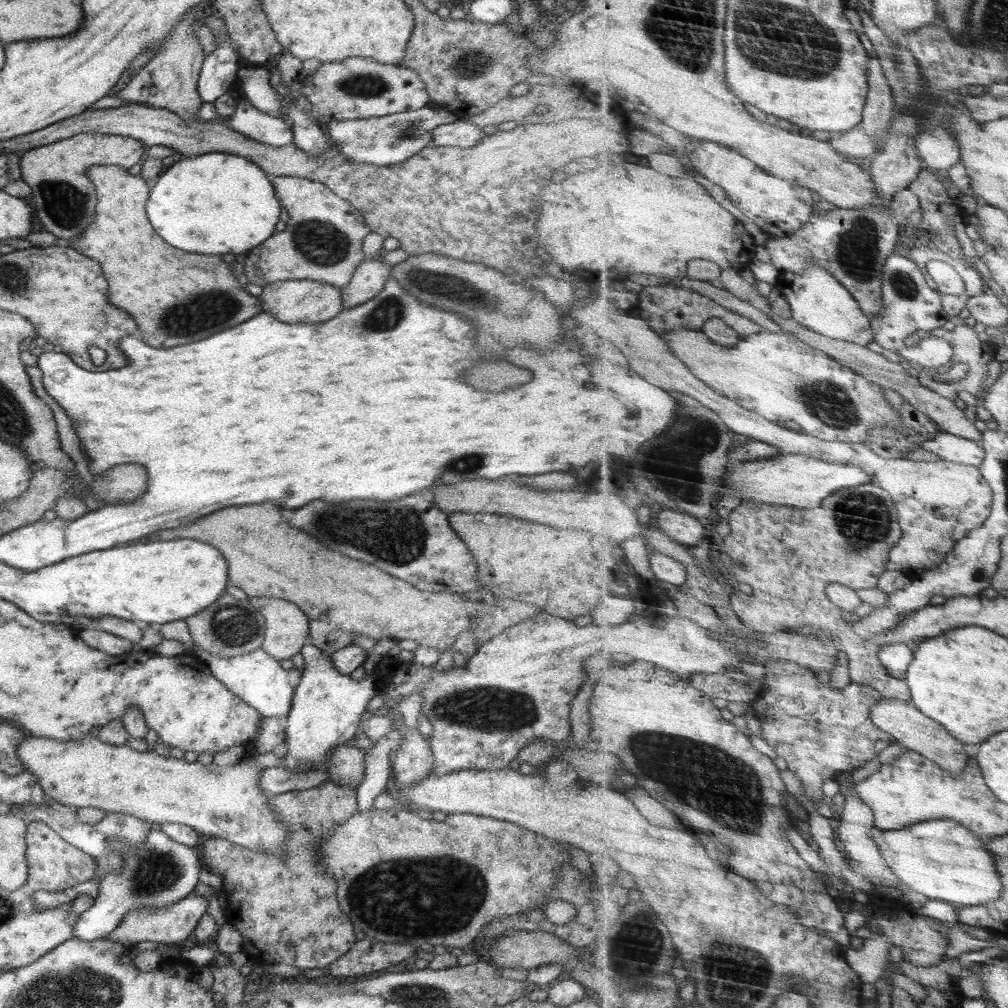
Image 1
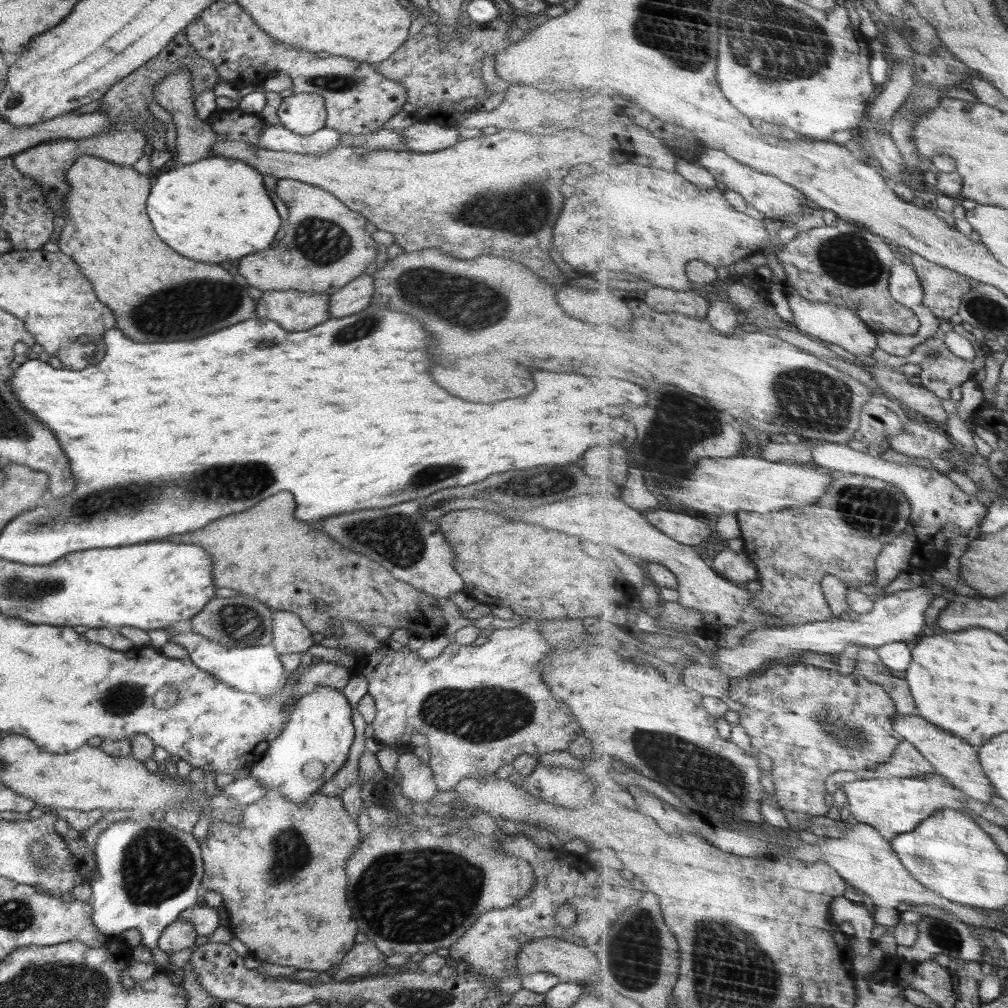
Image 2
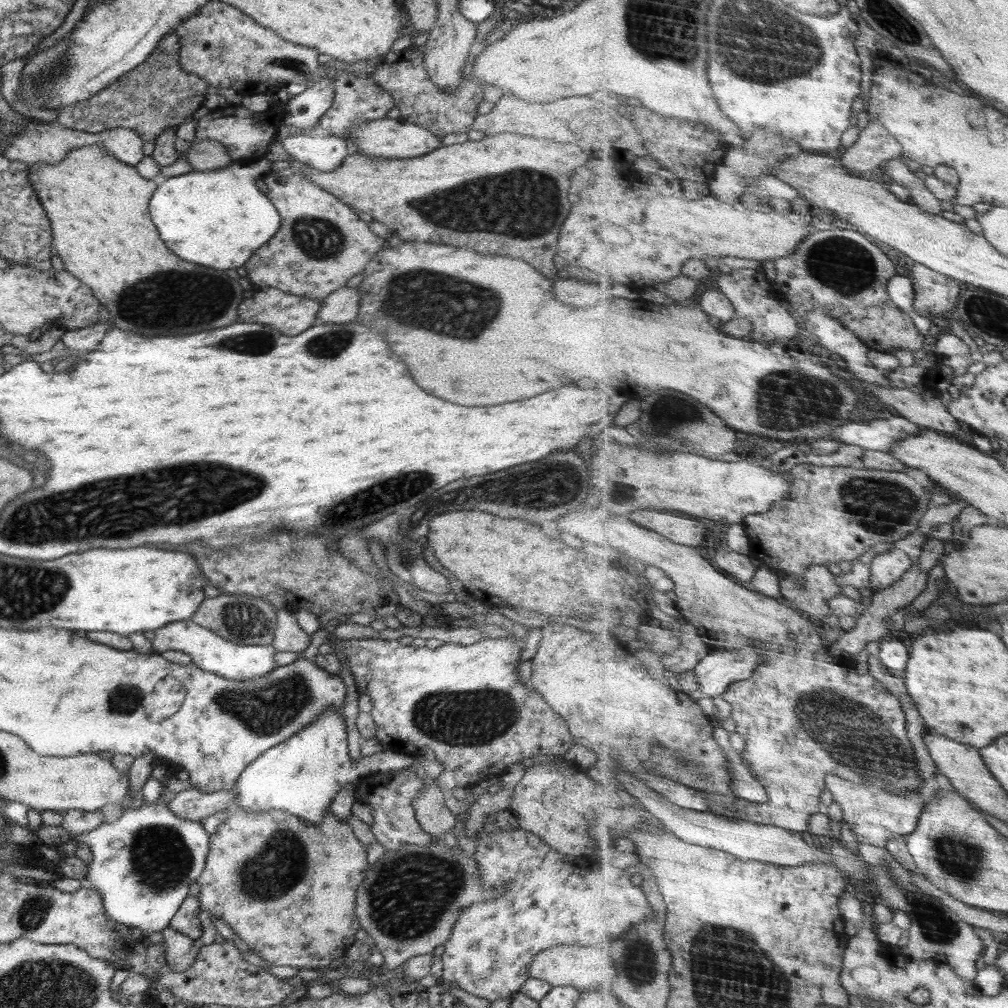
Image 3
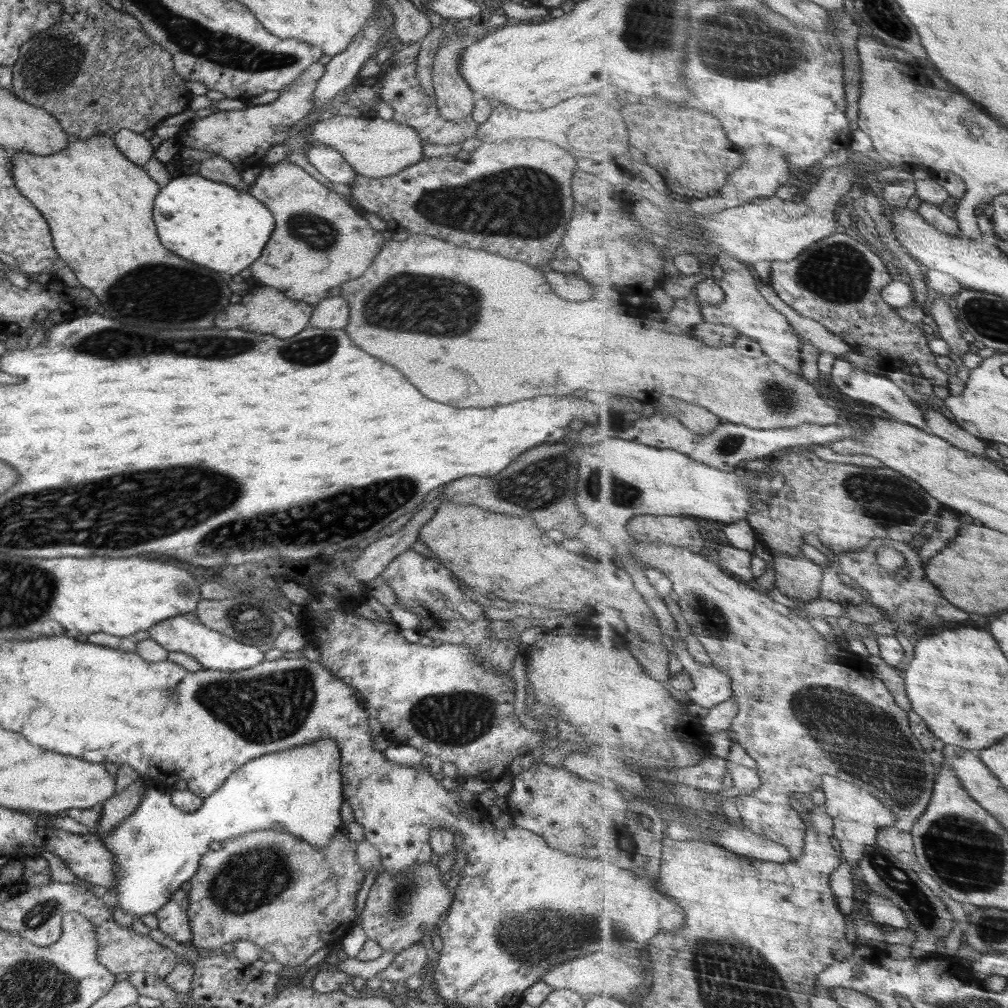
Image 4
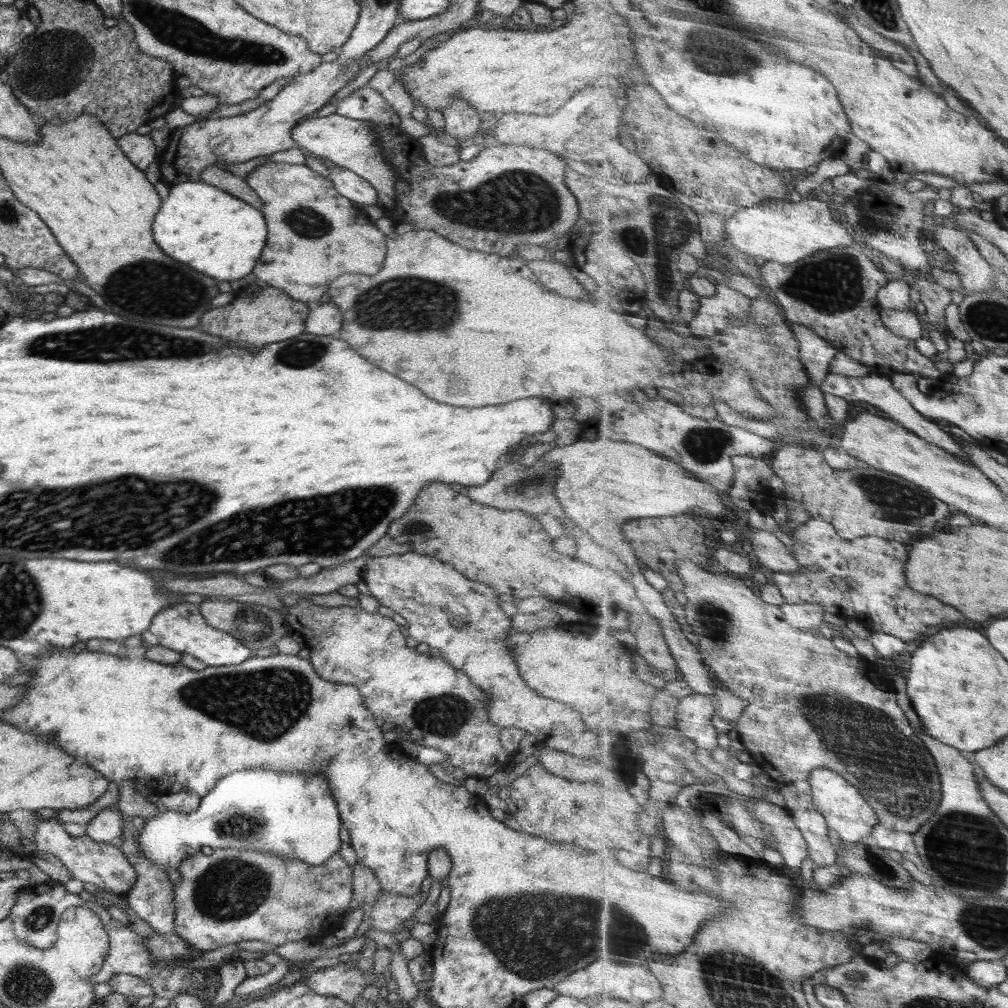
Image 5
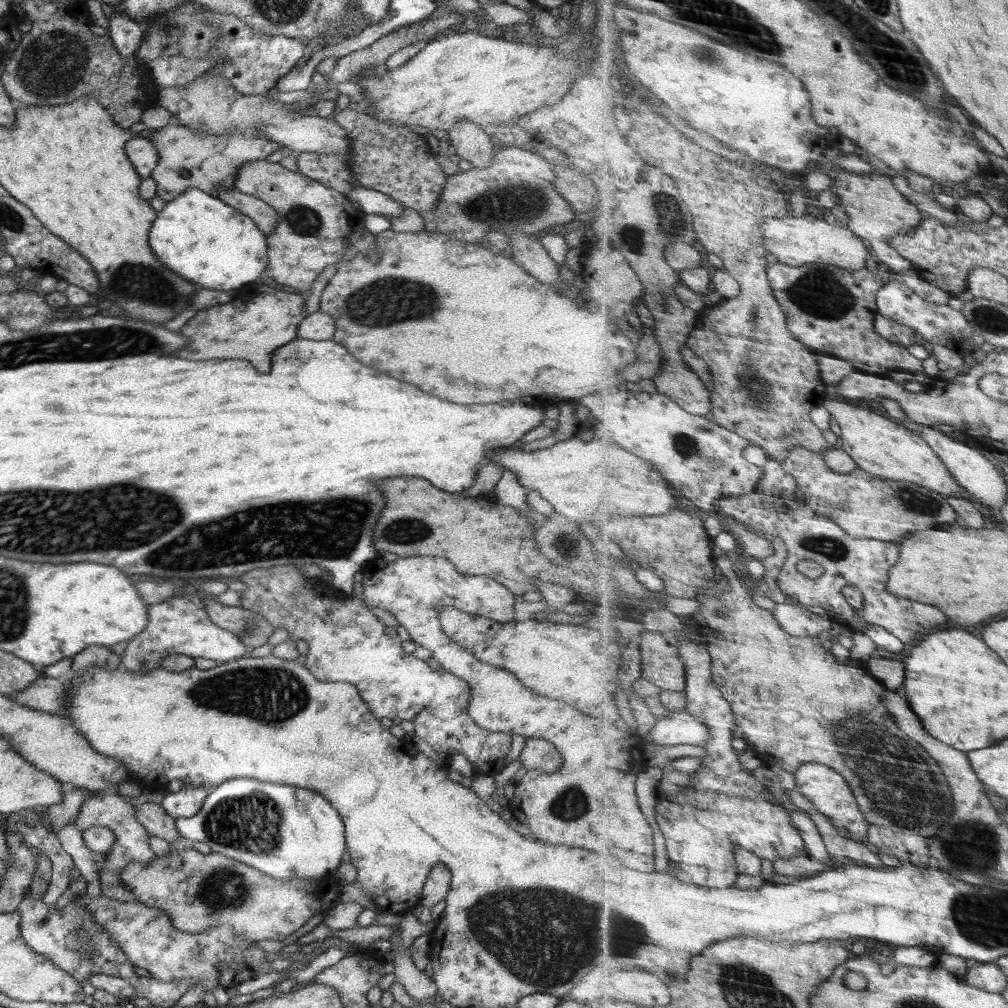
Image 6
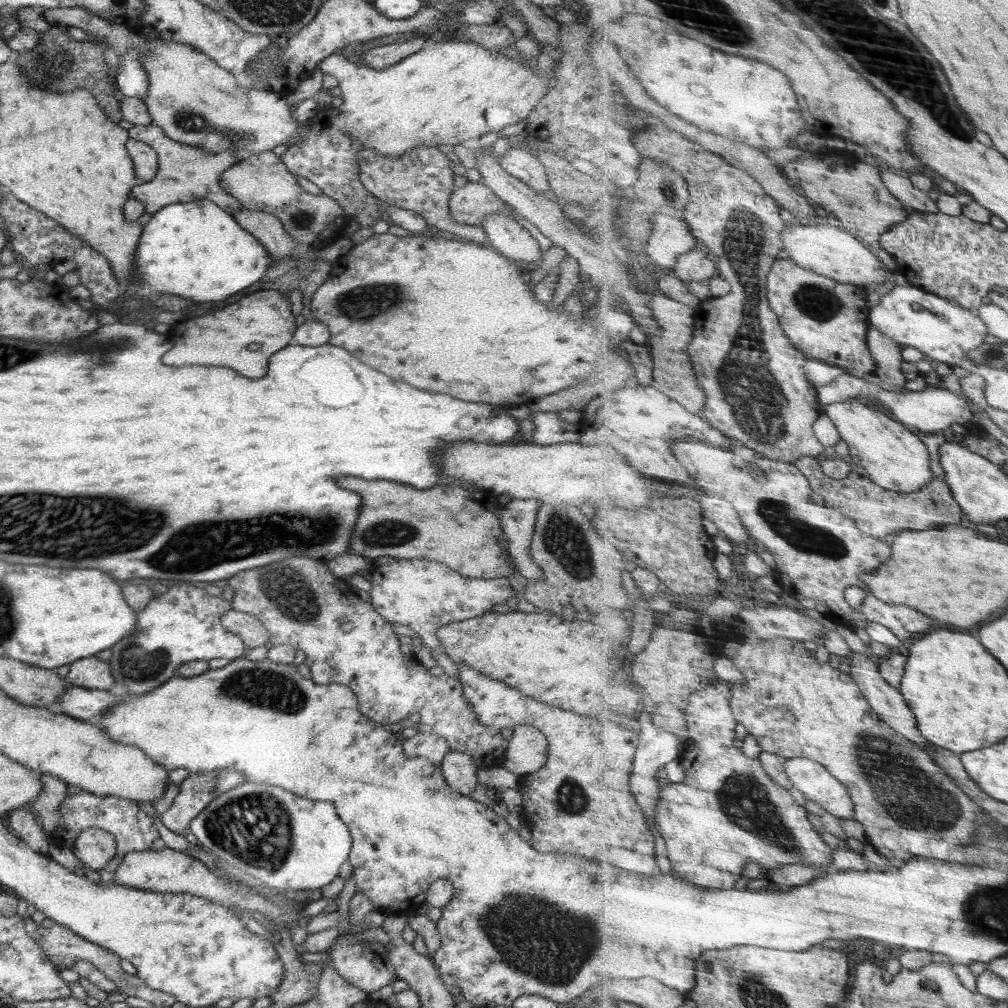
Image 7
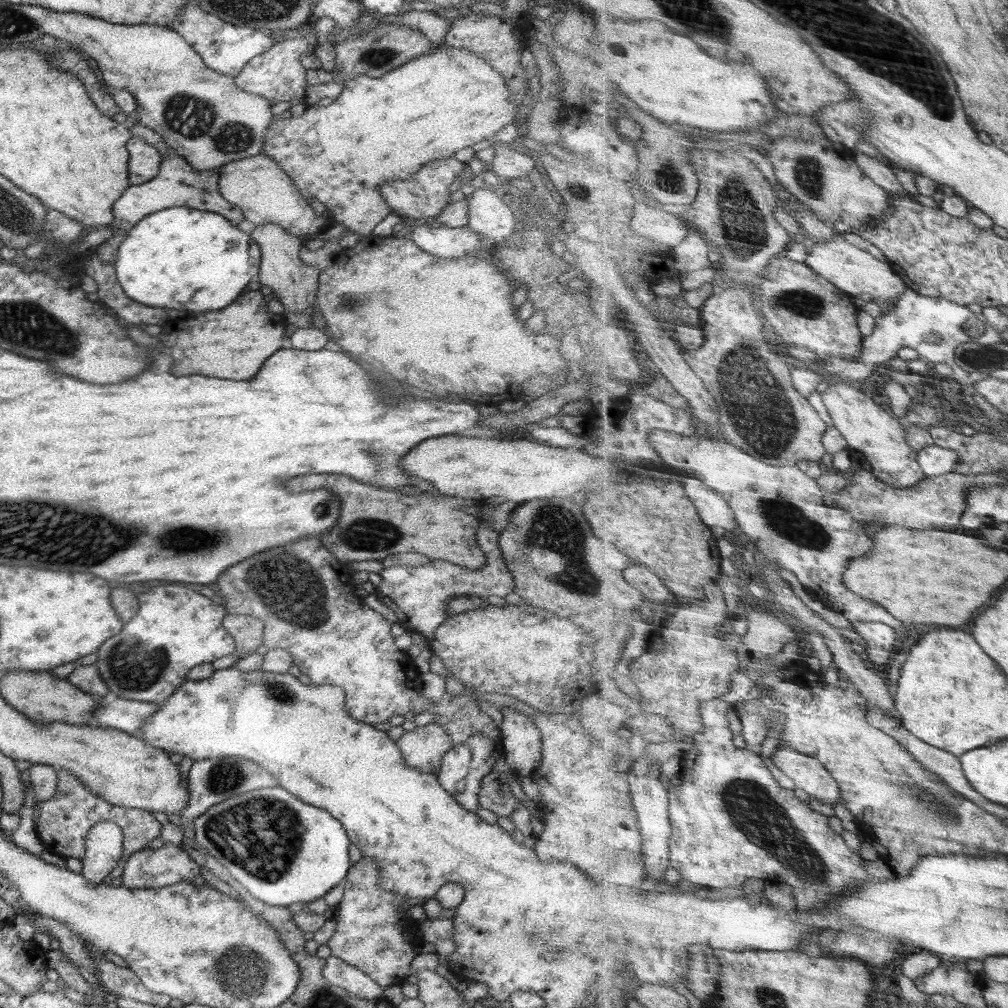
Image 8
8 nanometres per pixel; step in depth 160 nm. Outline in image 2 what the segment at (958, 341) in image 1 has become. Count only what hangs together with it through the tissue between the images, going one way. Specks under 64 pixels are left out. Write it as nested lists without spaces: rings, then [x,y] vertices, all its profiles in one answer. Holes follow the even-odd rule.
[[[957,324],[956,330],[971,340],[974,343],[974,346],[977,348],[977,357],[974,360],[966,360],[957,354],[954,354],[949,348],[946,342],[944,341],[943,335],[937,335],[926,342],[923,342],[911,355],[908,356],[896,356],[886,352],[882,347],[878,347],[873,354],[873,357],[876,361],[883,362],[894,367],[906,366],[906,364],[920,364],[923,368],[922,374],[919,378],[920,383],[924,387],[928,387],[930,390],[933,390],[938,396],[941,396],[943,399],[949,399],[952,394],[950,390],[958,388],[958,386],[963,386],[966,382],[972,381],[974,379],[974,372],[976,370],[984,369],[986,362],[988,362],[988,357],[993,353],[990,346],[986,345],[986,342],[980,340],[972,334],[972,331],[966,330],[963,325]]]

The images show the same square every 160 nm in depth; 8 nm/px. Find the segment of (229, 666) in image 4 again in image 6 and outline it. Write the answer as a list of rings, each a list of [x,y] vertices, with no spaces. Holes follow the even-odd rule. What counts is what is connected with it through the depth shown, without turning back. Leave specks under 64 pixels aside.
[[[193,592],[192,594],[186,595],[185,597],[175,597],[172,595],[168,600],[164,602],[148,605],[147,606],[148,624],[140,634],[137,634],[136,636],[133,636],[131,639],[128,640],[128,645],[126,646],[124,652],[122,652],[121,654],[120,668],[129,670],[130,672],[137,672],[138,674],[146,674],[151,670],[157,669],[157,667],[162,662],[161,658],[164,658],[165,656],[172,656],[173,654],[186,654],[188,656],[191,656],[192,658],[210,658],[210,660],[217,660],[220,663],[238,660],[239,658],[247,656],[249,648],[235,634],[232,634],[229,630],[224,630],[222,627],[216,626],[209,619],[202,597],[212,597],[212,596],[206,596],[204,594],[200,594],[200,592]]]

